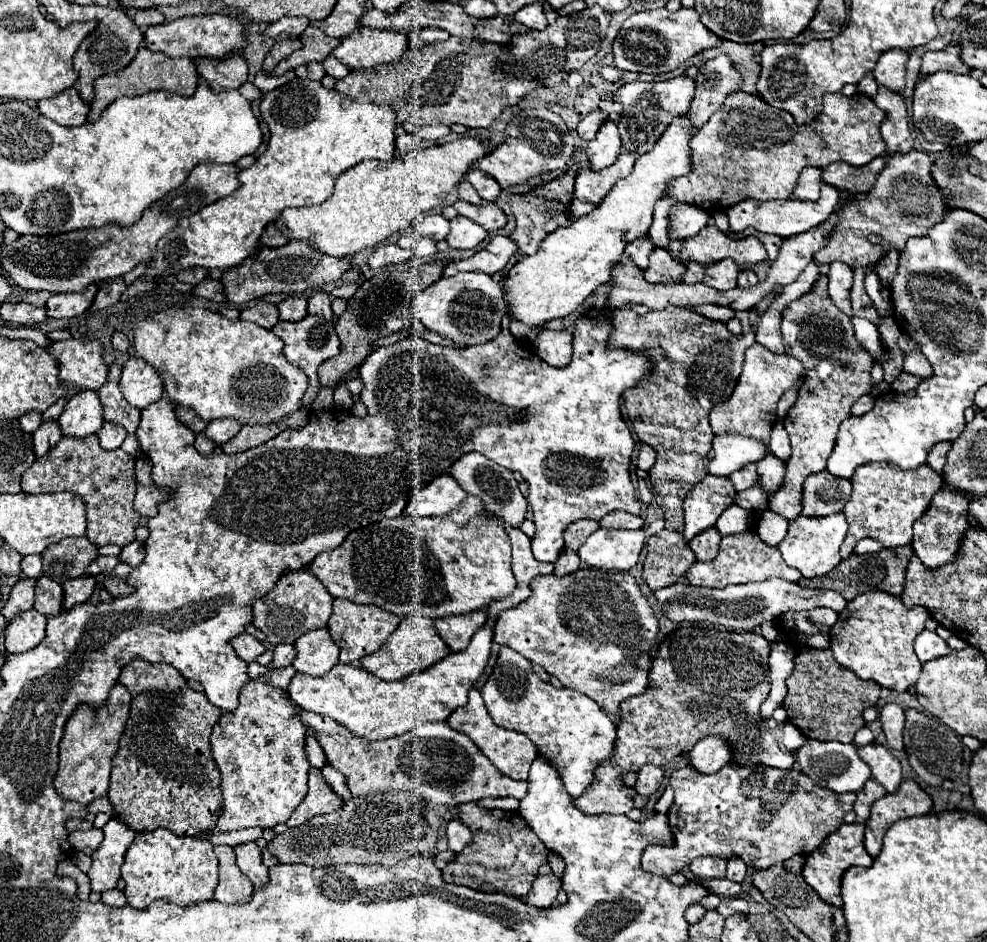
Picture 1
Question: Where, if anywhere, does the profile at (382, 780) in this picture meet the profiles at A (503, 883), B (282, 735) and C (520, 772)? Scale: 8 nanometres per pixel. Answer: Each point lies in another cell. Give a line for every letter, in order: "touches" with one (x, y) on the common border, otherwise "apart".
A: touches (466, 802)
B: touches (300, 719)
C: touches (483, 753)

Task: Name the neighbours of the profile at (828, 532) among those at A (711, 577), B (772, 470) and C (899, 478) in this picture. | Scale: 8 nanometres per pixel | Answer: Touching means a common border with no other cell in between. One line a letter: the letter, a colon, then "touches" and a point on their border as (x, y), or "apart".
A: touches (787, 564)
B: apart
C: touches (845, 535)

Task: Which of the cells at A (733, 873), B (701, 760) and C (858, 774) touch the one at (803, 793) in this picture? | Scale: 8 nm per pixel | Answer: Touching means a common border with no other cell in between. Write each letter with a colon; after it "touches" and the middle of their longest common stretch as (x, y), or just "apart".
A: touches (739, 857)
B: touches (708, 773)
C: touches (825, 786)

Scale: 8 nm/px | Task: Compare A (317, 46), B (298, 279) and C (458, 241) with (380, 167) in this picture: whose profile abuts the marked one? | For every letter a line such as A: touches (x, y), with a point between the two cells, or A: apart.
A: apart
B: touches (317, 250)
C: apart

